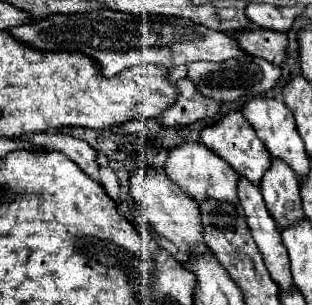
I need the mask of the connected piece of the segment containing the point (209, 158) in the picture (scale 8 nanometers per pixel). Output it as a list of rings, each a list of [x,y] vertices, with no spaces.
[[[183,143],[183,145],[173,147],[169,151],[169,157],[167,157],[163,169],[175,183],[179,183],[181,189],[185,189],[197,201],[215,197],[215,199],[225,199],[225,201],[237,203],[239,175],[233,171],[233,167],[229,163],[225,163],[225,159],[221,159],[219,155],[215,155],[209,147],[205,147],[201,143]]]

